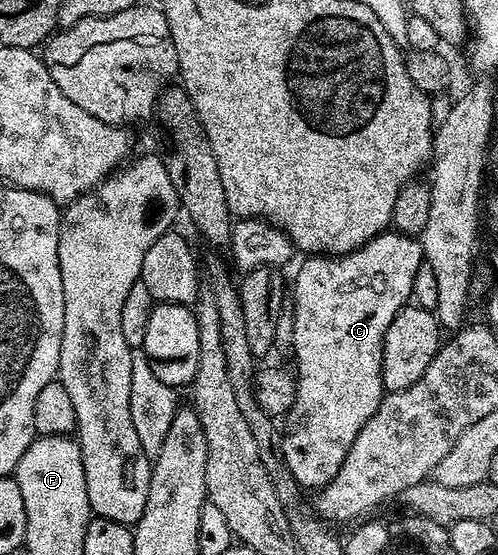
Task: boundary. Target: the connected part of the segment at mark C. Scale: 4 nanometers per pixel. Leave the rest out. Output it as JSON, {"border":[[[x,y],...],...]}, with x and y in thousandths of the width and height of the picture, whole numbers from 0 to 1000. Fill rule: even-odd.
{"border":[[[775,416],[747,427],[729,445],[721,445],[703,456],[687,456],[683,459],[620,459],[610,465],[612,472],[596,485],[596,501],[586,501],[584,530],[592,550],[592,596],[590,596],[590,645],[598,645],[596,665],[592,663],[592,677],[596,681],[596,703],[592,705],[592,726],[580,737],[576,757],[580,760],[568,766],[564,780],[564,796],[568,798],[568,827],[576,827],[576,841],[584,841],[584,856],[592,856],[592,863],[604,872],[606,883],[643,885],[657,870],[665,870],[665,863],[673,863],[673,856],[681,856],[681,841],[689,841],[689,827],[697,827],[697,813],[705,813],[705,798],[713,798],[713,791],[721,784],[721,777],[729,777],[729,769],[737,762],[737,755],[745,755],[745,748],[753,748],[753,741],[761,733],[765,717],[773,714],[773,692],[769,690],[769,611],[777,589],[785,589],[785,575],[793,575],[793,568],[803,557],[811,557],[823,548],[829,533],[829,512],[833,510],[833,488],[841,488],[847,470],[853,467],[853,454],[845,443],[843,432],[833,427],[821,427],[815,420],[799,420],[795,416]]]}

